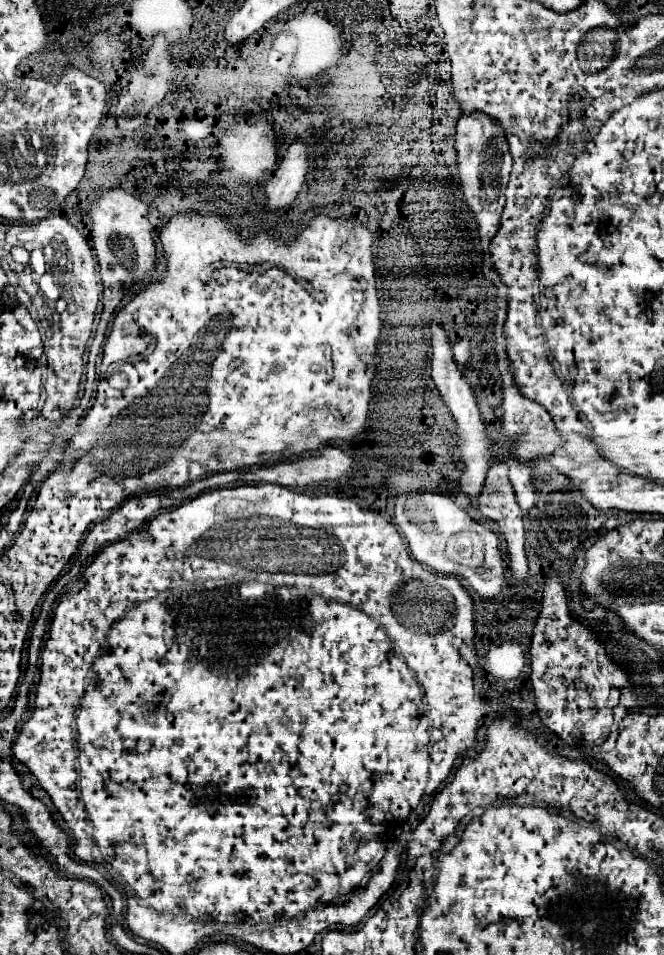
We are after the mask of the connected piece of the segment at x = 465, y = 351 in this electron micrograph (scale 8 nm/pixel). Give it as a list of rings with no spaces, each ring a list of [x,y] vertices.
[[[468,337],[466,339],[460,339],[458,343],[454,343],[452,357],[454,357],[456,365],[460,365],[460,367],[468,361],[468,357],[470,357],[470,339]]]

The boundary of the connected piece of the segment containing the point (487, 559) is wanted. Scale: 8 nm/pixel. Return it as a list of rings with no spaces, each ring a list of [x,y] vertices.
[[[400,493],[394,497],[394,503],[398,517],[394,516],[392,524],[399,526],[397,531],[404,539],[412,559],[414,557],[410,549],[414,549],[414,555],[418,555],[414,561],[422,563],[422,567],[432,567],[438,575],[452,575],[460,579],[468,587],[468,591],[472,589],[484,599],[500,593],[504,583],[504,561],[498,551],[496,533],[484,529],[482,523],[472,521],[466,511],[458,509],[452,499],[440,493]]]

